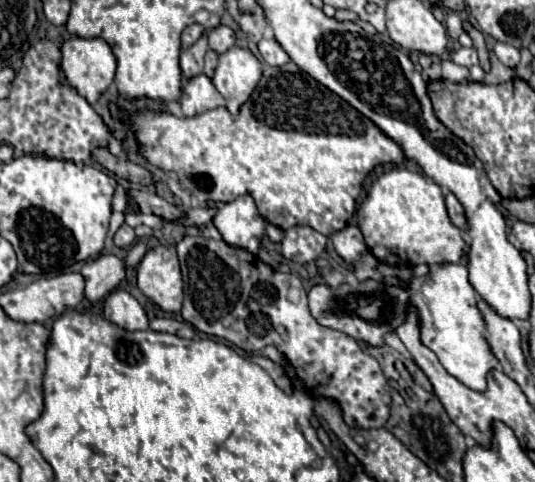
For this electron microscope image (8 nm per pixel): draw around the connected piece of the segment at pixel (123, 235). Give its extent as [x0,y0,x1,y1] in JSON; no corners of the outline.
[115,223,135,247]

